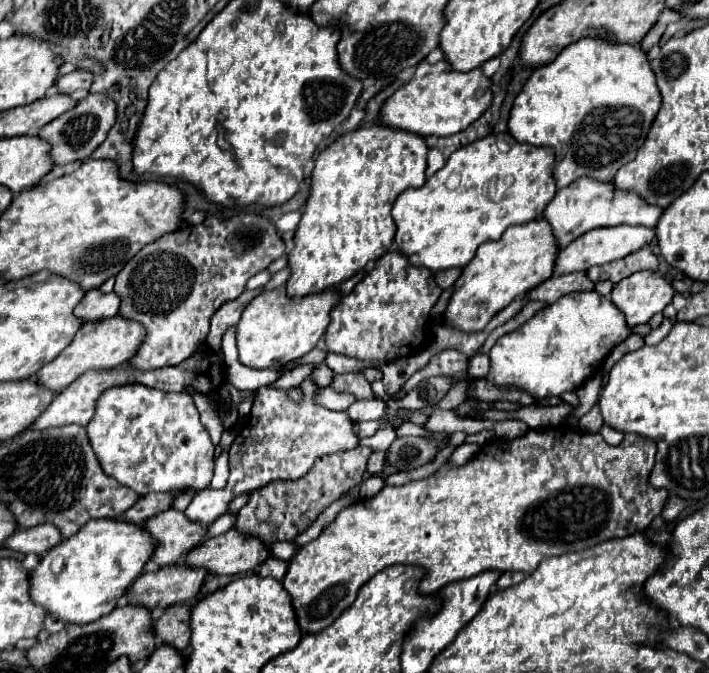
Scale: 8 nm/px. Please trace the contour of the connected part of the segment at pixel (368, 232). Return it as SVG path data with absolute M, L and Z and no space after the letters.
M372 124L368 128L342 134L320 152L312 170L312 192L302 210L302 220L294 236L296 246L288 254L288 264L292 270L292 276L286 282L288 296L302 298L338 286L340 282L352 278L356 272L364 270L368 262L374 262L388 252L396 234L396 224L390 214L392 204L408 186L422 186L426 182L428 150L430 148L426 138L420 134Z

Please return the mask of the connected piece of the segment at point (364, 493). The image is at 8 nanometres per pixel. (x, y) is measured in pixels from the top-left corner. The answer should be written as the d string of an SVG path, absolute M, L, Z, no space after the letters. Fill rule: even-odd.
M370 476L368 480L362 482L360 486L360 498L372 498L384 488L384 478L382 476Z

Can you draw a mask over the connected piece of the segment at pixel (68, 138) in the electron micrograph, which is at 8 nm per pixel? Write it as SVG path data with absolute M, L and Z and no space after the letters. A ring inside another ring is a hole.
M88 94L88 98L80 100L78 106L72 108L72 112L66 112L64 116L46 124L38 132L38 136L52 144L50 156L52 156L54 164L68 164L74 160L90 158L90 154L106 140L114 122L116 122L116 104L104 94Z

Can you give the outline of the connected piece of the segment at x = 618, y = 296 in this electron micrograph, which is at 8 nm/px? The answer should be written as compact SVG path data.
M640 270L614 286L612 302L624 312L628 326L646 324L674 298L674 288L654 274L652 270Z

